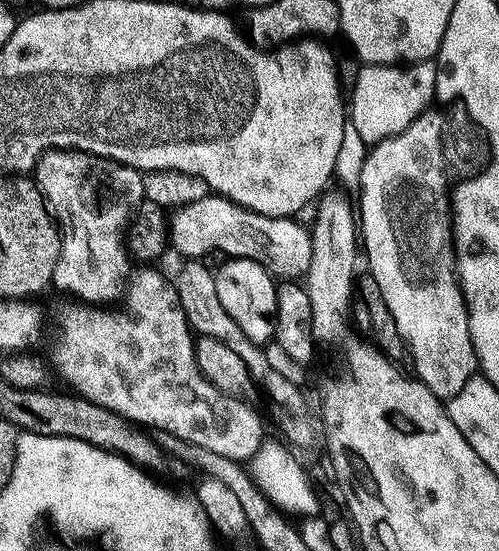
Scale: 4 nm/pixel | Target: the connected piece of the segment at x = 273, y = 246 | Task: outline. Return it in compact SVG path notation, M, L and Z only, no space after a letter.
M211 194L204 201L175 209L170 220L170 244L192 262L203 261L214 250L222 250L222 254L233 260L258 262L281 281L300 282L307 277L312 266L312 234L300 222L296 218L266 218L231 204L223 196Z

